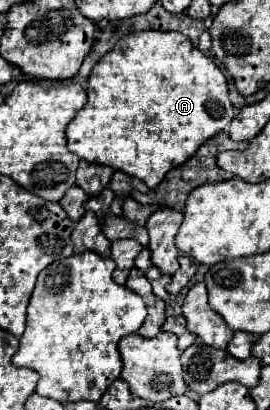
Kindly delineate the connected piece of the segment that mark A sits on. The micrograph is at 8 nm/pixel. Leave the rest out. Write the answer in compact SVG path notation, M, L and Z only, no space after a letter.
M140 31L122 37L92 69L88 77L88 103L68 125L68 149L88 163L108 165L144 181L150 189L164 175L182 165L214 133L226 131L234 119L234 107L228 99L226 75L210 57L200 53L182 33Z

